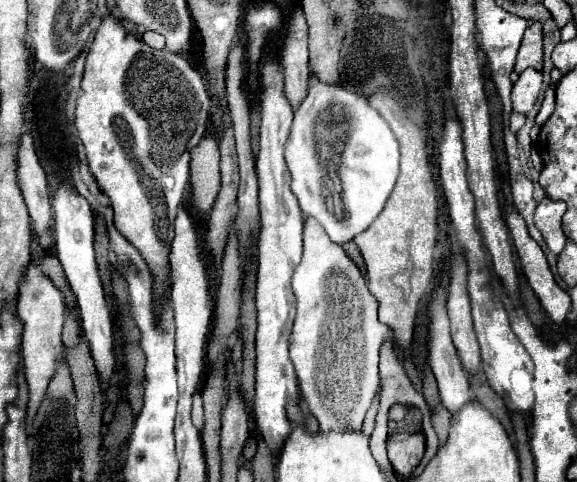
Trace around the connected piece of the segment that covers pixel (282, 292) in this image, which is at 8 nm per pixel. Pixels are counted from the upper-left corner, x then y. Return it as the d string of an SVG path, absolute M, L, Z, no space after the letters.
M266 56L260 68L260 108L262 108L262 126L260 126L260 154L256 160L256 172L258 172L258 188L260 188L260 220L262 220L262 234L258 240L258 274L256 274L256 312L258 312L258 328L256 328L256 384L254 384L254 400L252 400L252 416L256 424L256 432L262 436L262 440L268 444L272 458L276 460L280 456L280 450L284 446L284 440L288 440L290 432L296 428L296 422L288 418L288 398L300 398L296 372L292 366L292 360L288 356L290 352L290 330L292 320L296 314L296 296L292 292L292 272L300 264L302 258L302 210L298 206L298 200L294 192L290 190L292 176L288 172L288 164L284 160L284 148L288 144L290 126L292 126L292 108L288 100L284 98L284 76L282 66L276 58Z

